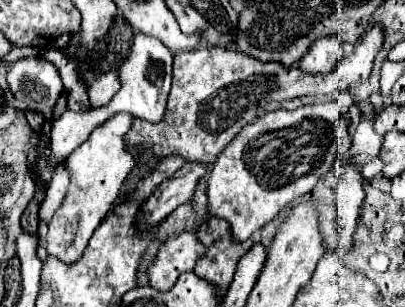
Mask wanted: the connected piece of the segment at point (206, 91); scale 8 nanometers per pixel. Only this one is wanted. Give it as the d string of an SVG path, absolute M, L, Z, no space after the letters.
M373 23L371 29L363 35L363 39L355 45L353 53L347 55L343 61L339 61L339 65L335 67L333 73L329 75L309 75L303 73L297 65L293 67L285 67L277 61L257 61L245 53L239 51L229 51L229 49L209 49L209 47L199 47L197 51L183 51L175 55L175 63L173 63L173 85L171 85L171 93L169 93L169 101L167 101L167 111L163 121L159 121L157 125L149 125L145 121L133 121L131 131L127 133L127 141L129 145L145 145L147 149L153 149L155 155L181 155L187 161L201 161L201 163L213 163L217 159L217 155L221 153L221 149L225 149L225 145L229 145L229 141L249 123L253 123L257 119L257 111L267 105L267 103L281 103L281 101L289 101L295 97L305 97L305 95L327 95L327 93L335 93L335 91L349 91L353 87L357 87L359 83L367 81L371 77L373 71L373 61L377 57L377 53L381 51L381 45L385 43L385 27L379 23Z

